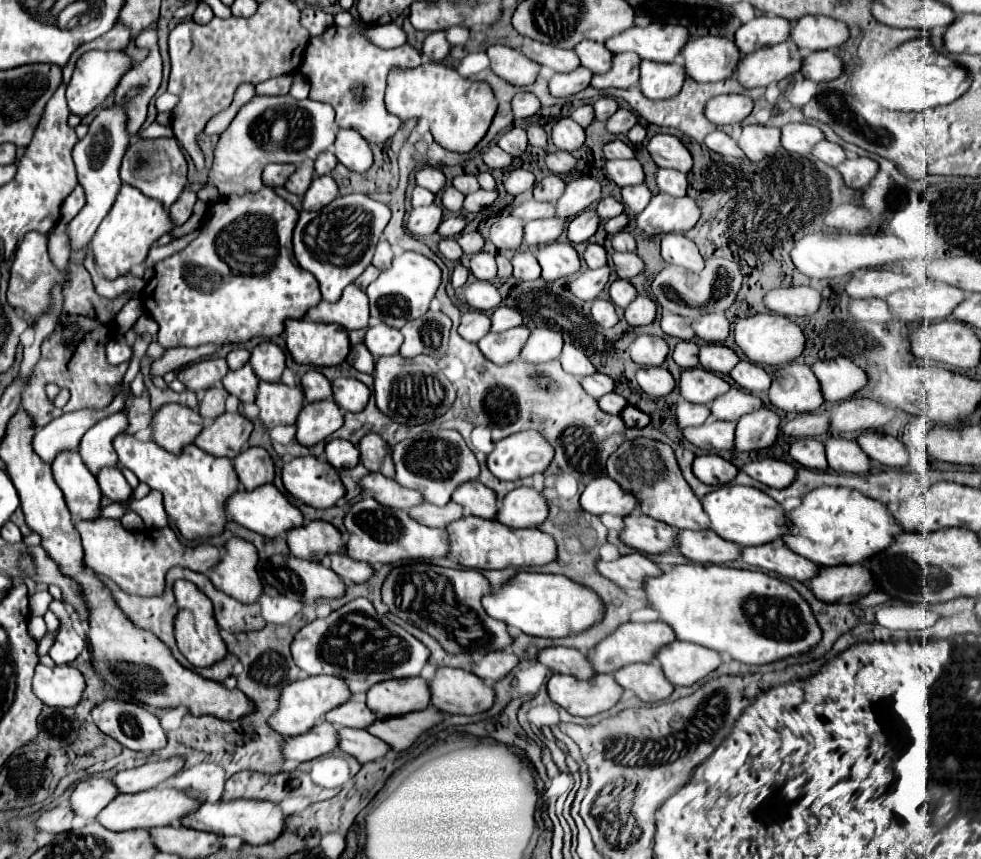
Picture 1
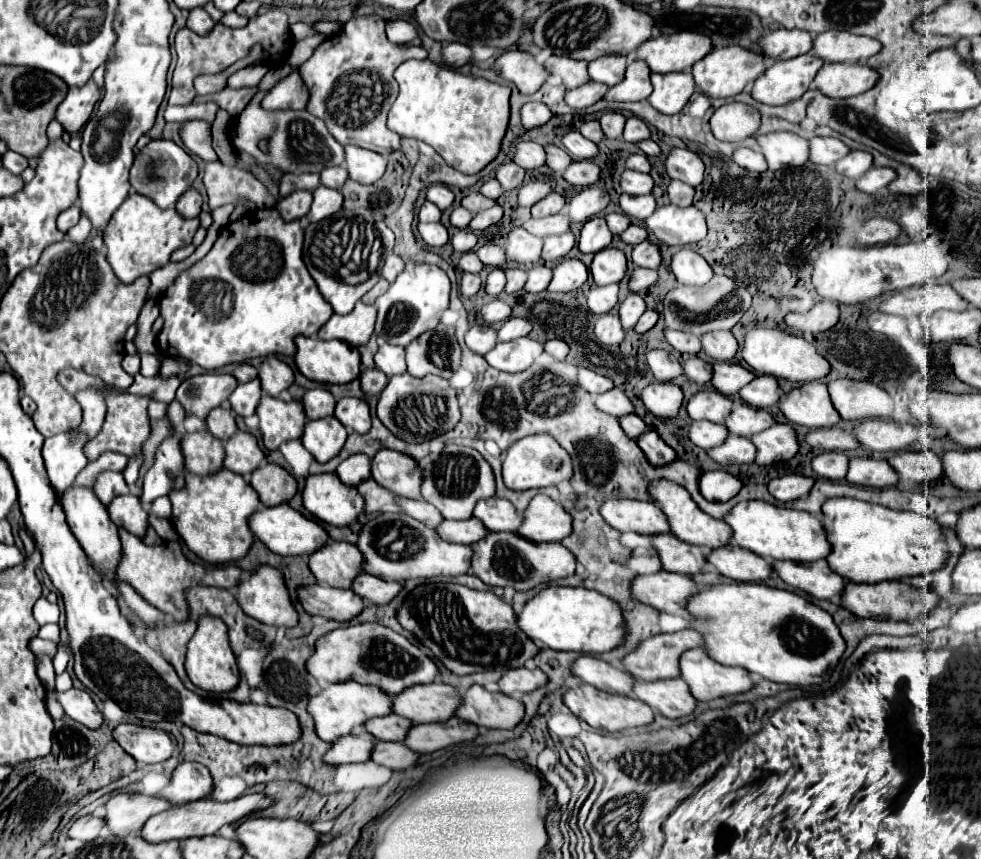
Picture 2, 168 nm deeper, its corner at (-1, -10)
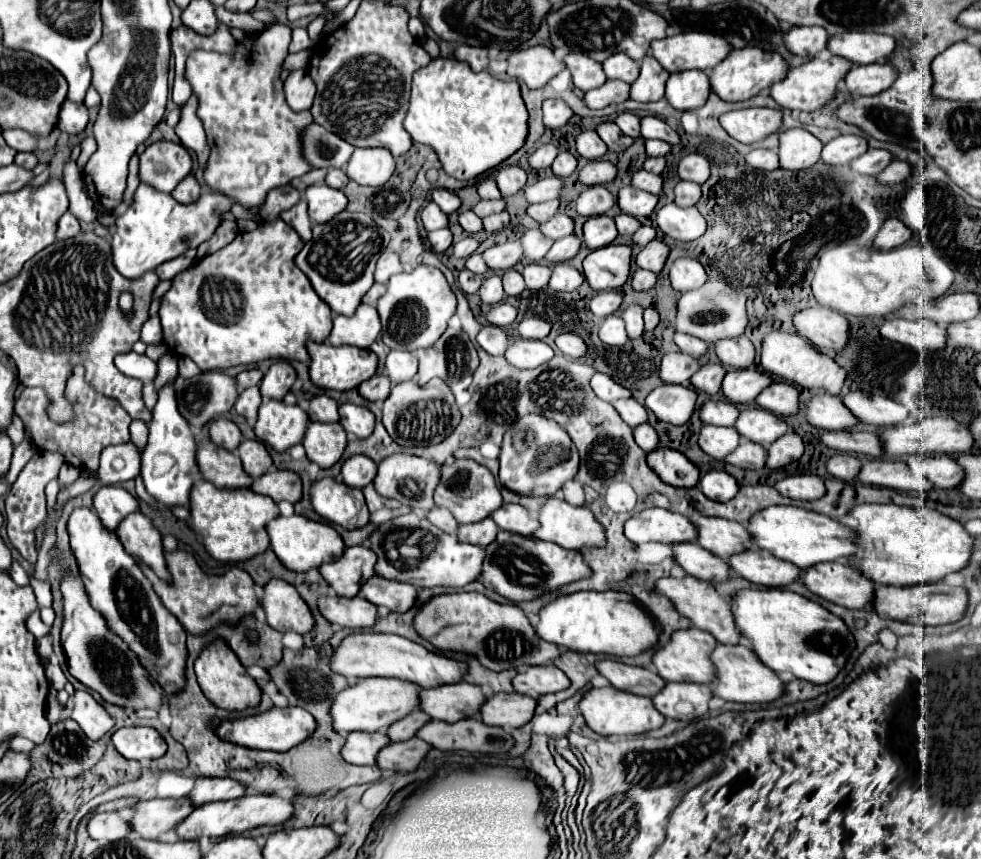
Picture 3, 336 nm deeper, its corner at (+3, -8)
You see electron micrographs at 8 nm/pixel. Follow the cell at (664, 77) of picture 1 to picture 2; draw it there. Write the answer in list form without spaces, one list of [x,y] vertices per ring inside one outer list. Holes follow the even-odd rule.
[[[690,71],[666,73],[666,75],[652,73],[652,85],[654,85],[654,91],[648,97],[648,101],[654,109],[666,115],[678,113],[696,91]]]

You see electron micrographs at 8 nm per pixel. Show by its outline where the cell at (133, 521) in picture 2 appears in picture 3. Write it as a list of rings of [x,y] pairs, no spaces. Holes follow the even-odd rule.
[[[134,511],[126,515],[120,521],[116,535],[122,541],[126,553],[142,559],[148,567],[156,571],[158,577],[170,579],[162,553],[162,535],[154,527],[150,517],[146,517],[142,511]]]

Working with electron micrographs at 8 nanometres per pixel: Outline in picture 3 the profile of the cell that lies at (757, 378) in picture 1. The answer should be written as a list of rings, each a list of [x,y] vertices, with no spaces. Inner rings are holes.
[[[774,381],[756,397],[756,405],[776,415],[792,415],[798,411],[798,389],[790,383]]]

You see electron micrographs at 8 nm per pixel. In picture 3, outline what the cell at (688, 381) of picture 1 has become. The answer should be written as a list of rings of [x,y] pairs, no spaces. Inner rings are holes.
[[[708,399],[700,409],[700,419],[702,423],[732,427],[738,413],[738,407],[726,399]]]

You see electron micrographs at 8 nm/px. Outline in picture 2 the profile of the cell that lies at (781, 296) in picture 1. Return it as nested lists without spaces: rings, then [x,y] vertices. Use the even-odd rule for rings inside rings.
[[[820,301],[808,313],[790,313],[786,317],[786,325],[798,329],[802,333],[824,333],[832,329],[840,319],[838,305],[832,301]]]

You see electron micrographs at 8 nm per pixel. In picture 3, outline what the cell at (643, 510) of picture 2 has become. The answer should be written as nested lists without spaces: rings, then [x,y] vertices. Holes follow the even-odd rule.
[[[652,507],[636,513],[624,523],[624,535],[640,545],[648,541],[658,541],[658,543],[680,543],[680,541],[694,541],[696,529],[692,529],[690,519],[672,513],[668,509]]]

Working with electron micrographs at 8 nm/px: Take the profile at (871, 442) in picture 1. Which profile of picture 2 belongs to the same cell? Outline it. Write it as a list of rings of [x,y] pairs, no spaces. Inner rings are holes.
[[[900,451],[888,461],[902,479],[910,479],[916,483],[936,481],[944,475],[940,455],[932,451]]]

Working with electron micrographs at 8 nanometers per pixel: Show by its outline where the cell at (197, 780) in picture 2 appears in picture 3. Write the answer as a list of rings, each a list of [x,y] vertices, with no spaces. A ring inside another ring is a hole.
[[[196,777],[194,789],[188,793],[192,805],[204,805],[208,801],[228,801],[244,795],[244,785],[232,779],[212,779],[212,777]]]

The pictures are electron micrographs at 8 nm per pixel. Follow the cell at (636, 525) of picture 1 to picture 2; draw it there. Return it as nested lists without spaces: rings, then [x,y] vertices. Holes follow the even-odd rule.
[[[652,535],[652,541],[666,571],[692,577],[706,565],[706,555],[700,547],[684,543],[674,535]]]

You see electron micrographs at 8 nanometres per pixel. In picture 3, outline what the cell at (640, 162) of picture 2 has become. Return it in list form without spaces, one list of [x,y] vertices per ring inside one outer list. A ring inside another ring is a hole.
[[[648,157],[648,159],[644,161],[642,169],[646,169],[646,171],[650,171],[650,173],[660,175],[660,173],[662,173],[662,169],[664,169],[664,165],[666,165],[666,159],[664,159],[664,157]]]

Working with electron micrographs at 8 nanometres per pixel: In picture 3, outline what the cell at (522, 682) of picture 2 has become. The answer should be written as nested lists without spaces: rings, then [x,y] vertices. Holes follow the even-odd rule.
[[[538,665],[538,667],[526,667],[516,673],[512,679],[514,691],[528,695],[528,697],[538,697],[544,693],[556,693],[562,691],[570,685],[568,677],[554,665]]]

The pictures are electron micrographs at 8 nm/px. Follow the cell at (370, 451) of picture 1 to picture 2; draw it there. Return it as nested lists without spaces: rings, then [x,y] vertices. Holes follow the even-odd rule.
[[[382,449],[372,459],[372,479],[392,491],[394,495],[406,497],[406,499],[422,499],[420,495],[420,483],[422,483],[422,469],[418,463],[392,449]]]

